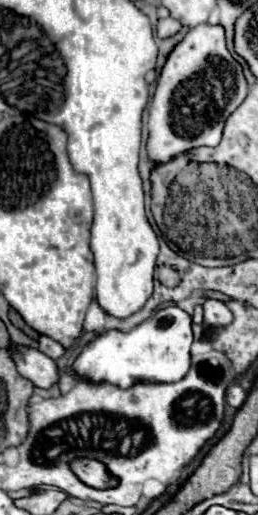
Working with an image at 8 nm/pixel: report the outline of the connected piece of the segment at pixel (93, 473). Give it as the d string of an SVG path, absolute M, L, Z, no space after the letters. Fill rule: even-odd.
M76 458L70 468L74 470L74 474L86 482L88 486L94 486L94 488L108 488L108 486L114 486L116 480L110 478L110 474L106 472L104 464L98 462L98 460L90 460L90 458Z

